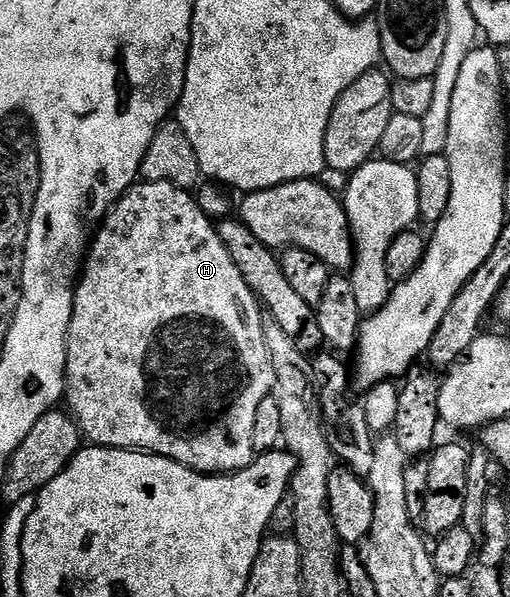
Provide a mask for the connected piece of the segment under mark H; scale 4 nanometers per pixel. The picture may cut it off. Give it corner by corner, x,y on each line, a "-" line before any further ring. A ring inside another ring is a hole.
139,181
118,198
118,204
110,209
108,214
106,214
106,218
101,220
99,227
102,228
96,231
92,242
89,244
80,278
74,288
74,312
72,313
72,321
68,329
68,337
66,338
66,394
64,403
74,422
78,424
78,430
82,432
85,442
96,447
118,447
122,451
145,451
165,459
171,459
185,467
191,467
194,471
201,471
203,475
228,475
235,471
244,470
248,465
252,465
256,458
254,446
252,445
252,429
256,425
256,409
259,408
260,403
265,398
274,394
274,370
272,369
272,361
268,357
268,345
264,341
264,325
262,324
264,311
260,306
260,300
257,295
252,293
252,289
244,281
240,269
236,269
236,261
232,261
228,249
224,249
224,241
220,241
215,220
209,219
202,212
197,198
187,188
177,187
168,181
152,181
151,183

